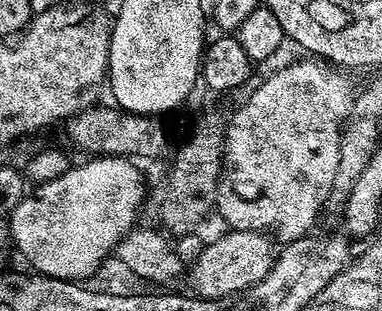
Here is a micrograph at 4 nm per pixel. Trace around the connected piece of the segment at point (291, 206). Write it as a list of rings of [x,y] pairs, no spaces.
[[[303,57],[300,63],[291,63],[275,71],[243,104],[239,111],[229,115],[225,127],[225,174],[219,184],[217,215],[232,231],[276,231],[280,240],[302,239],[312,230],[319,210],[324,210],[333,189],[337,161],[341,157],[343,122],[351,112],[353,89],[342,70]]]

